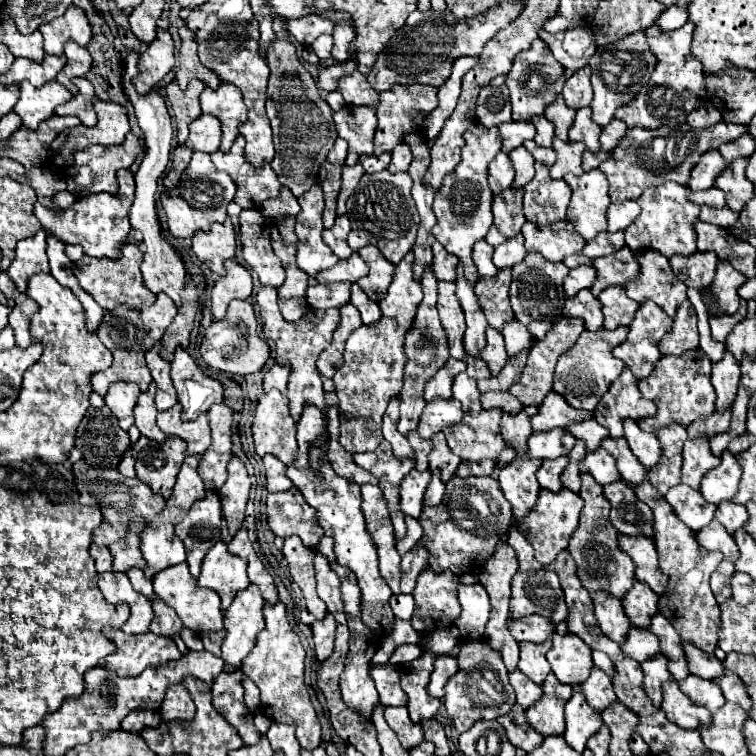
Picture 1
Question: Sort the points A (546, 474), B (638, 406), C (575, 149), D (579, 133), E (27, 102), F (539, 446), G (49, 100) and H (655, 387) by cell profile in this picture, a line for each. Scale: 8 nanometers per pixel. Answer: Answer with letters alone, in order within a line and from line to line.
A
B
C
D
E G
F
H

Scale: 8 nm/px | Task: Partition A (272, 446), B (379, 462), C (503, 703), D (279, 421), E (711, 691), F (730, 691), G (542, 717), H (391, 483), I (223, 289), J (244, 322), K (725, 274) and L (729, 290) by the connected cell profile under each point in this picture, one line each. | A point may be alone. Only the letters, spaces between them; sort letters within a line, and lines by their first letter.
A D
B H
C
E
F
G
I
J
K L

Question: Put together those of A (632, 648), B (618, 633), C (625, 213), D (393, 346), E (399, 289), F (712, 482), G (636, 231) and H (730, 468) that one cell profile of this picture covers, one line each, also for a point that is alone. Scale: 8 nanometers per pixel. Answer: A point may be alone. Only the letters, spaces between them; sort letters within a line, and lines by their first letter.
A
B
C
D E
F H
G

